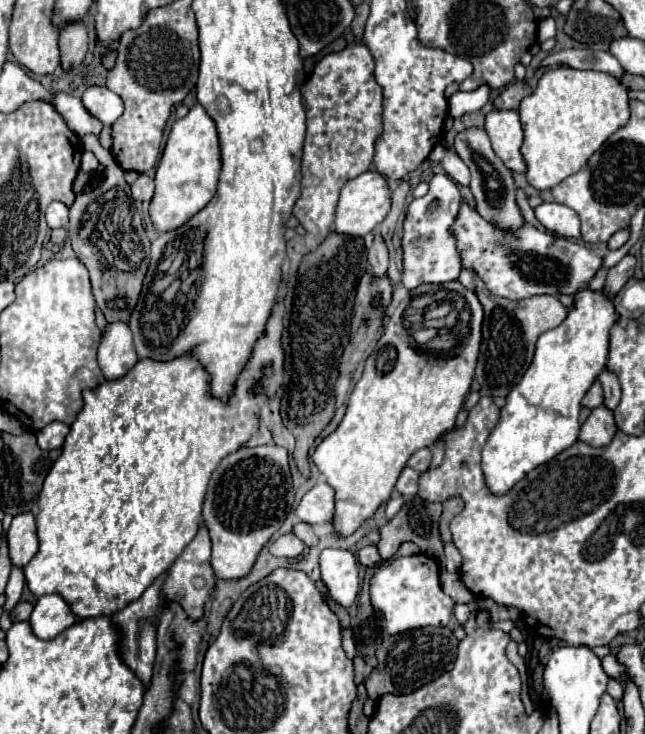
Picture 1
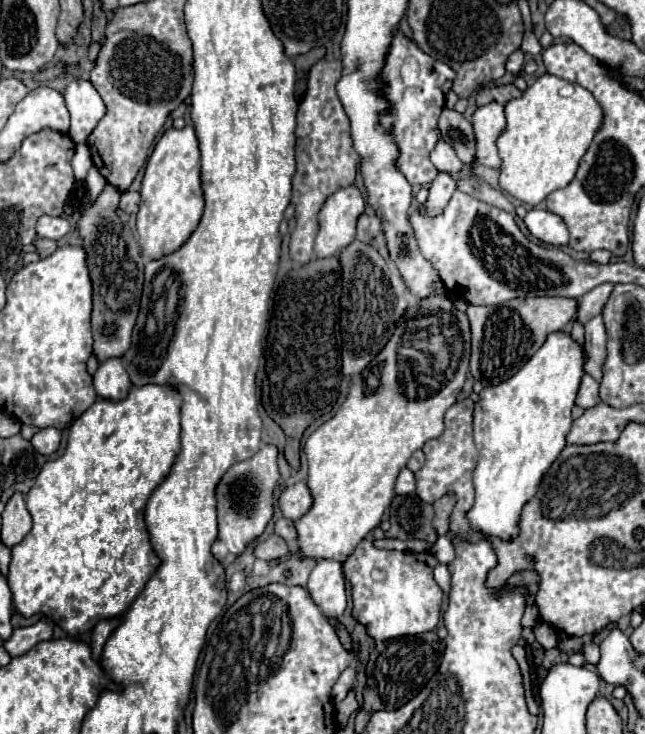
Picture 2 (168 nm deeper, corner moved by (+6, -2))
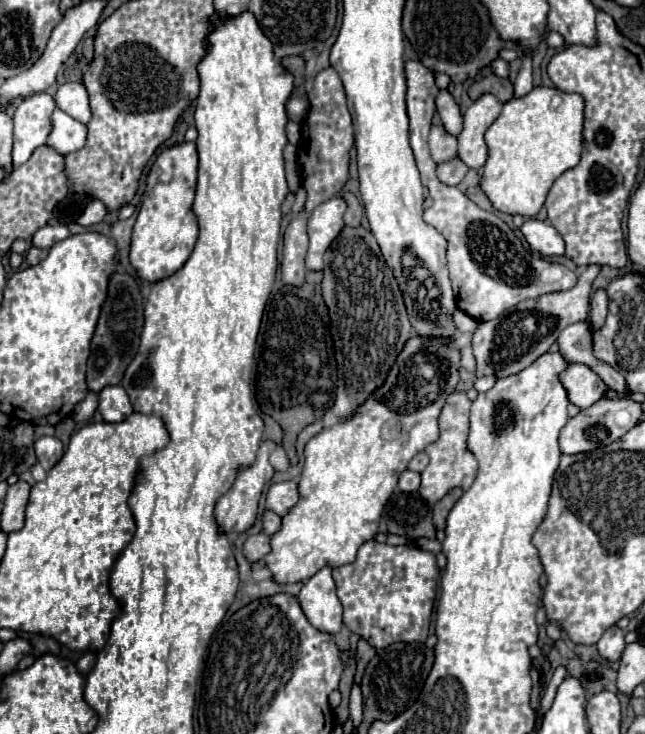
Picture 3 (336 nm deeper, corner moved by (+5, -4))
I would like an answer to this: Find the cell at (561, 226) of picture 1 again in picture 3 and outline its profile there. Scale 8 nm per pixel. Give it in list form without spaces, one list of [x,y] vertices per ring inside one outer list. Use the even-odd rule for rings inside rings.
[[[529,218],[521,226],[521,232],[529,242],[529,246],[545,256],[561,256],[565,252],[563,236],[557,232],[557,228],[549,220]]]

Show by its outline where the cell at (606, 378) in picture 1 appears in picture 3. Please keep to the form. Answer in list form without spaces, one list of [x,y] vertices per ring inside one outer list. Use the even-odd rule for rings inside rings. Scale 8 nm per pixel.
[[[597,290],[591,298],[591,318],[589,318],[593,330],[599,330],[605,324],[605,318],[607,318],[607,294],[605,290]]]

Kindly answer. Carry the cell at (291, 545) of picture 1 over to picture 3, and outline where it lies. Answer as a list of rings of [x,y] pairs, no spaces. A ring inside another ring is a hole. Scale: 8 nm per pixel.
[[[255,534],[255,536],[249,536],[245,540],[245,546],[243,546],[243,554],[249,562],[257,562],[261,558],[265,558],[267,554],[271,552],[271,536],[267,534]]]

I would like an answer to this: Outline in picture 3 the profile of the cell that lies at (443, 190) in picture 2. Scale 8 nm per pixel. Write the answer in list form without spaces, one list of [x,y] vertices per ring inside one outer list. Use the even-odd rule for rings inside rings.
[[[453,158],[451,162],[445,162],[445,164],[437,166],[437,178],[447,186],[457,186],[465,178],[467,170],[469,168],[459,158]]]

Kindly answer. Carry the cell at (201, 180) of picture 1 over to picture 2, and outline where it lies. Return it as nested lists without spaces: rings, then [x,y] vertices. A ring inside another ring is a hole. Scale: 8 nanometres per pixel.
[[[192,126],[182,130],[170,128],[162,134],[148,160],[140,196],[142,204],[136,216],[136,230],[142,254],[150,260],[158,260],[170,252],[176,252],[198,226],[204,210],[200,186],[200,148]]]

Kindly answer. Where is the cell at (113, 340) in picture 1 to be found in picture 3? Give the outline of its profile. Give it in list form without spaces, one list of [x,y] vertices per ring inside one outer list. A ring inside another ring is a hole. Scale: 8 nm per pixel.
[[[121,384],[105,386],[99,392],[99,412],[105,422],[121,422],[133,412],[129,396]]]

